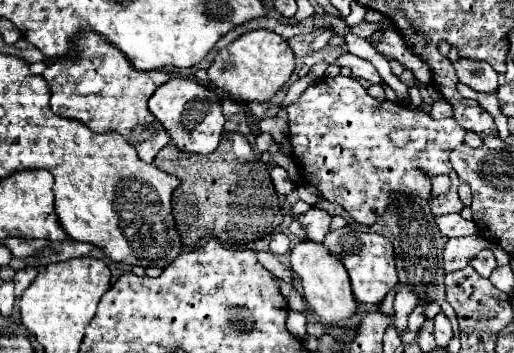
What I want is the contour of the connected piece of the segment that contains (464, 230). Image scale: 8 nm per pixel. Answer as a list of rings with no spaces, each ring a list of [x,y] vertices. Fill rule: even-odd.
[[[460,214],[450,216],[438,216],[436,224],[446,238],[458,238],[458,236],[470,236],[478,234],[478,226],[472,220],[464,220]]]

